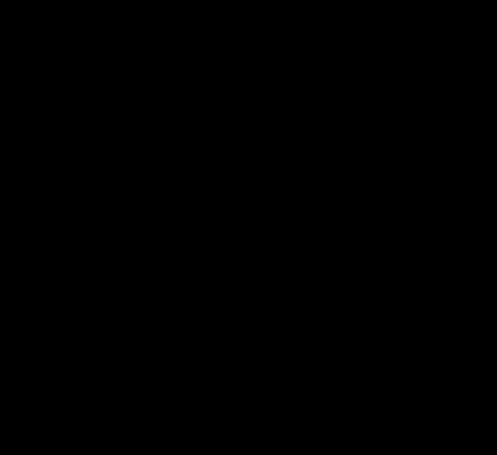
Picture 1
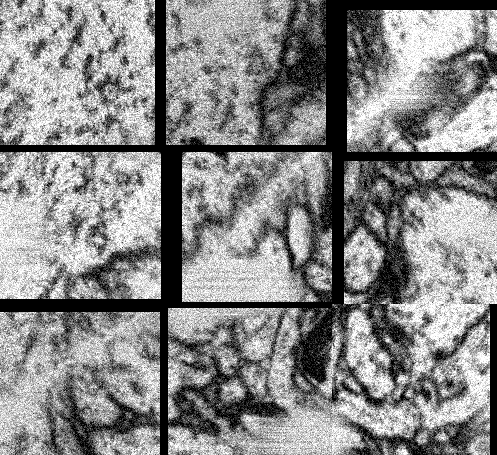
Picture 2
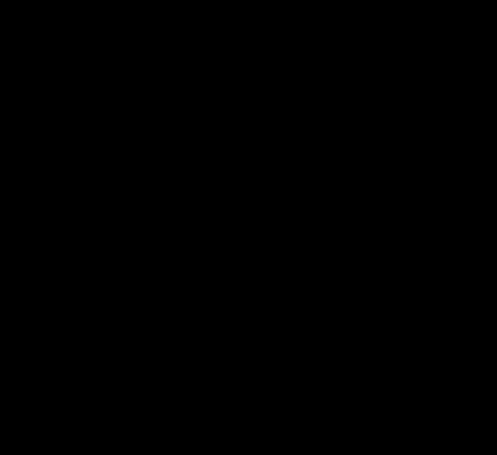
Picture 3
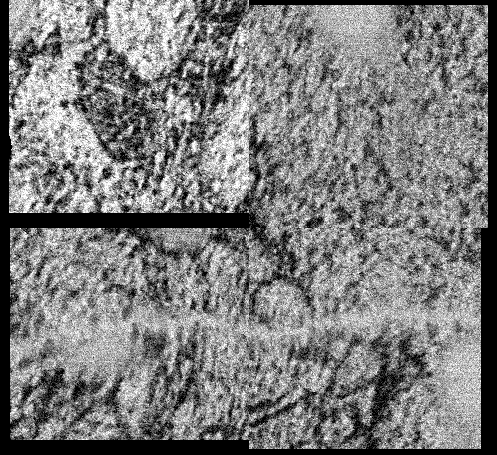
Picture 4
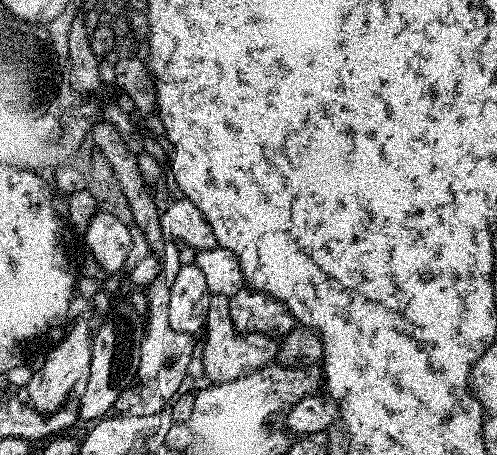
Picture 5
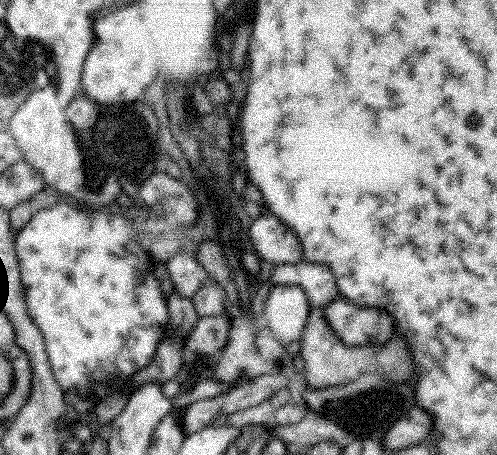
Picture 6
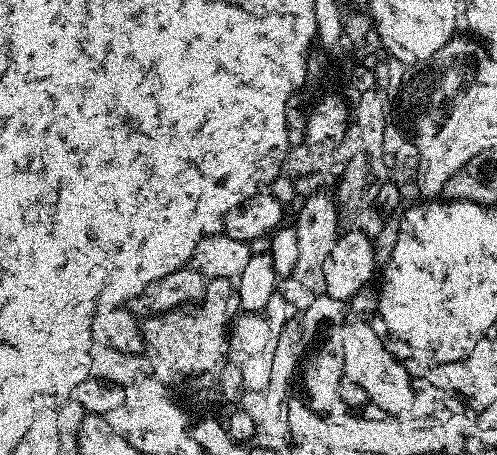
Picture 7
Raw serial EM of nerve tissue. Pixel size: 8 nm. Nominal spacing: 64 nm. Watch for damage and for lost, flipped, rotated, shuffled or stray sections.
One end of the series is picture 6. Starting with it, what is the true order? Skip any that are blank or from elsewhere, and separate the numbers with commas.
6, 5, 2, 7, 4

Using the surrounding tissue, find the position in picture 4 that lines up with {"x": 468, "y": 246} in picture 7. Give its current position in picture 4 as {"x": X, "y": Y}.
{"x": 67, "y": 250}

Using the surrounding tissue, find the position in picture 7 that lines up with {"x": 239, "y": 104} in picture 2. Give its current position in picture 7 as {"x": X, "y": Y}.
{"x": 269, "y": 125}

